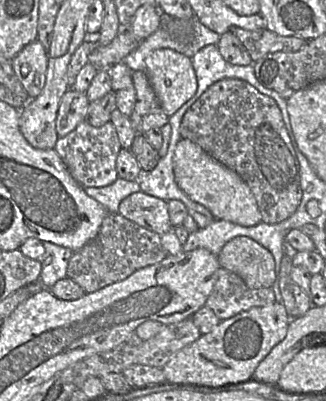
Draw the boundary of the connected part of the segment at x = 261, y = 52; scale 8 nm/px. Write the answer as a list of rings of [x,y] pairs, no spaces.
[[[232,28],[228,32],[237,36],[247,49],[253,62],[269,53],[296,52],[308,41],[300,37],[280,36],[267,28],[257,30]]]

